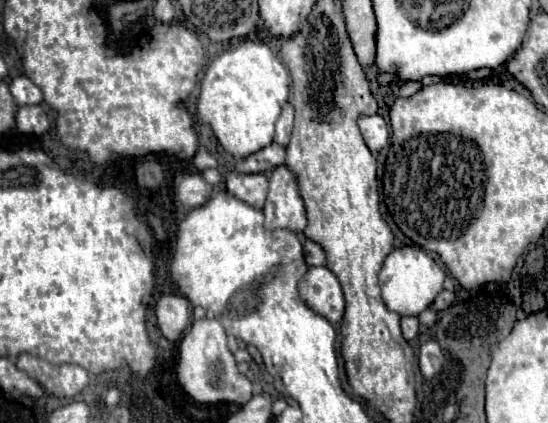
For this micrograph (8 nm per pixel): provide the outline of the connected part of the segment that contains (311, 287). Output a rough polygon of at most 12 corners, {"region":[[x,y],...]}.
{"region":[[308,267],[302,301],[330,323],[344,315],[344,295],[328,267]]}

